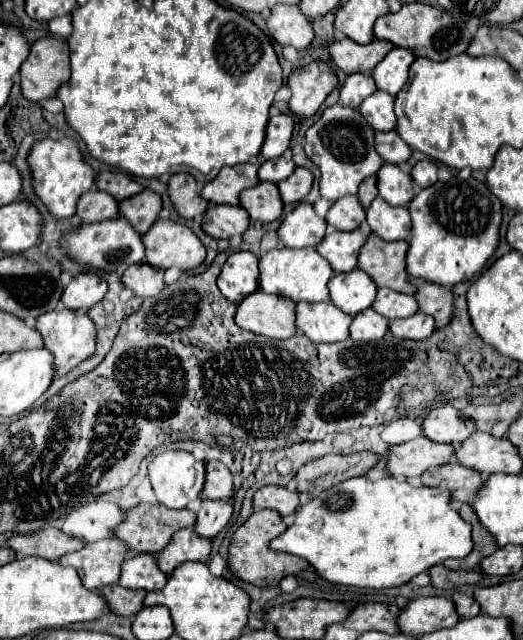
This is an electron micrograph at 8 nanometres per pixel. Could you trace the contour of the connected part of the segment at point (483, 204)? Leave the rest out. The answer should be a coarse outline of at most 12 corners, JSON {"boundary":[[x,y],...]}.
{"boundary":[[473,177],[409,203],[407,273],[453,287],[499,245],[501,201]]}

